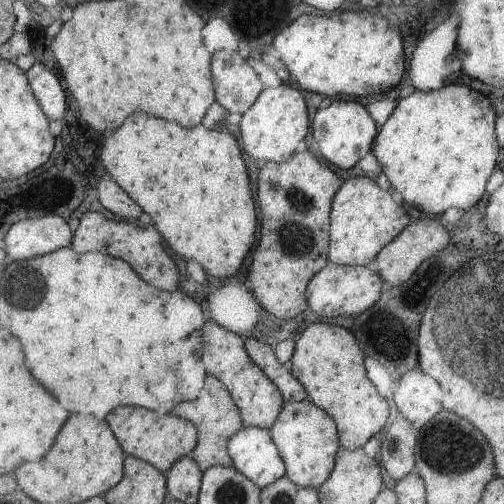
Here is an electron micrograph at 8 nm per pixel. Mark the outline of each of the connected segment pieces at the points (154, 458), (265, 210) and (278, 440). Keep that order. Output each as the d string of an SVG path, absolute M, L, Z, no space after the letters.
M115 408L115 412L107 416L107 424L111 424L125 454L147 461L164 474L176 460L191 456L196 445L195 425L171 413L161 416L144 408Z
M307 149L302 152L293 153L286 161L282 163L274 163L273 161L265 161L264 165L259 169L259 178L257 178L257 204L261 210L261 226L259 226L259 240L257 240L257 248L253 250L251 256L251 264L249 264L249 272L247 272L247 280L251 282L251 291L253 298L261 305L261 309L266 310L269 314L276 316L281 320L289 320L296 314L303 312L308 306L306 303L305 289L308 280L320 269L325 266L328 253L328 236L329 236L329 211L333 195L339 190L342 180L336 176L325 164L321 164L319 160Z
M284 402L268 431L283 461L285 475L293 484L316 489L327 480L340 444L335 422L323 410L311 402Z

